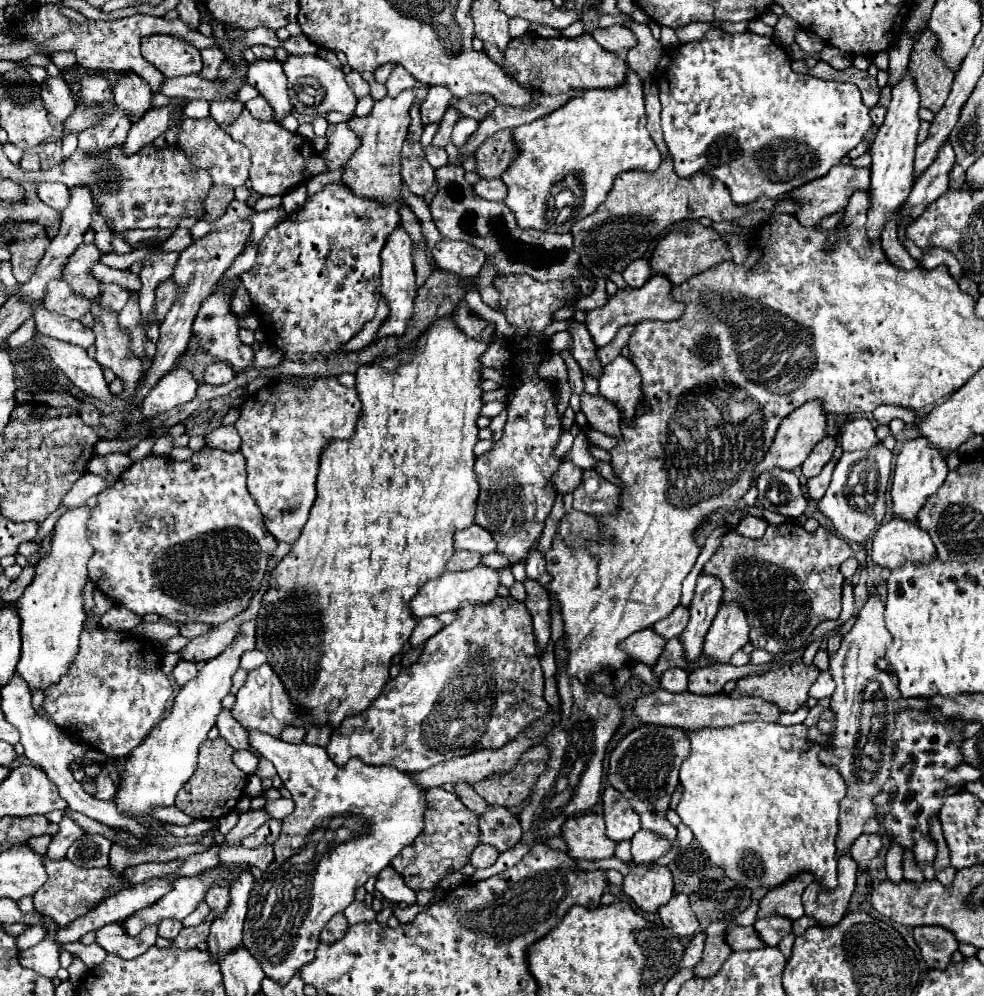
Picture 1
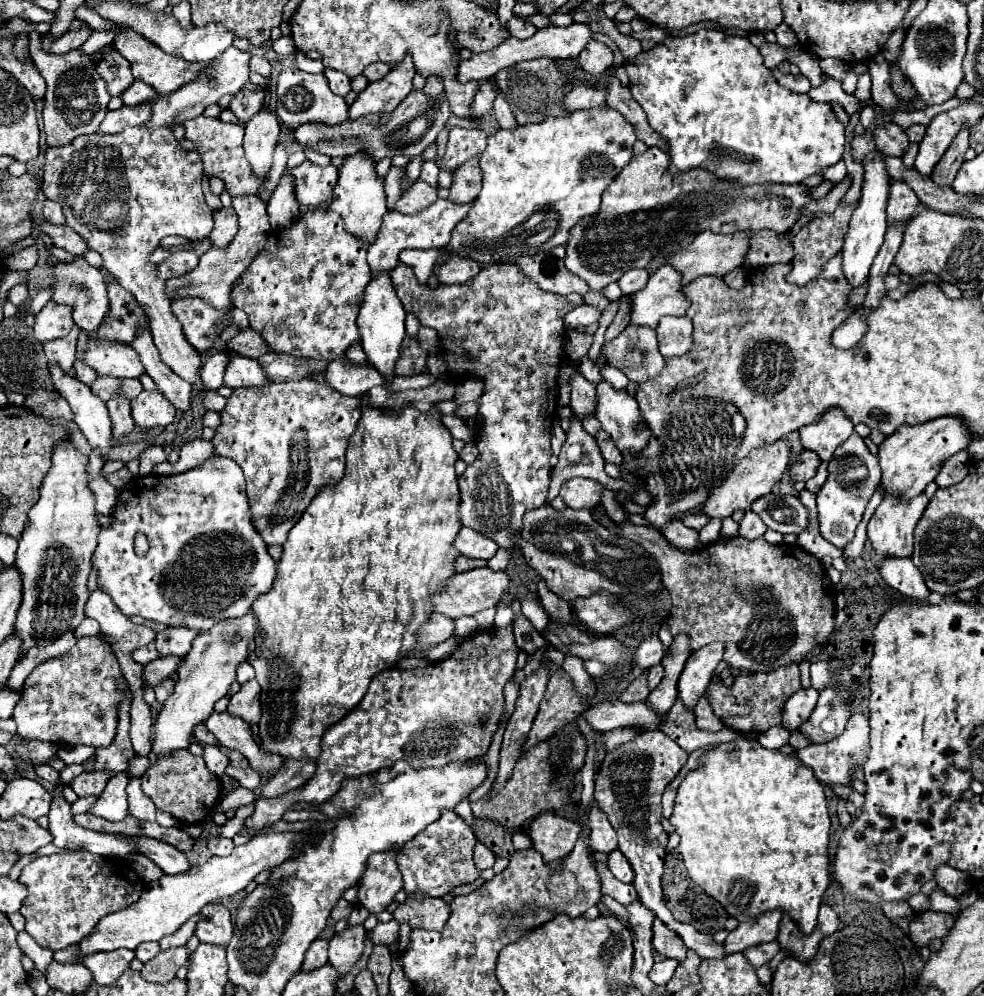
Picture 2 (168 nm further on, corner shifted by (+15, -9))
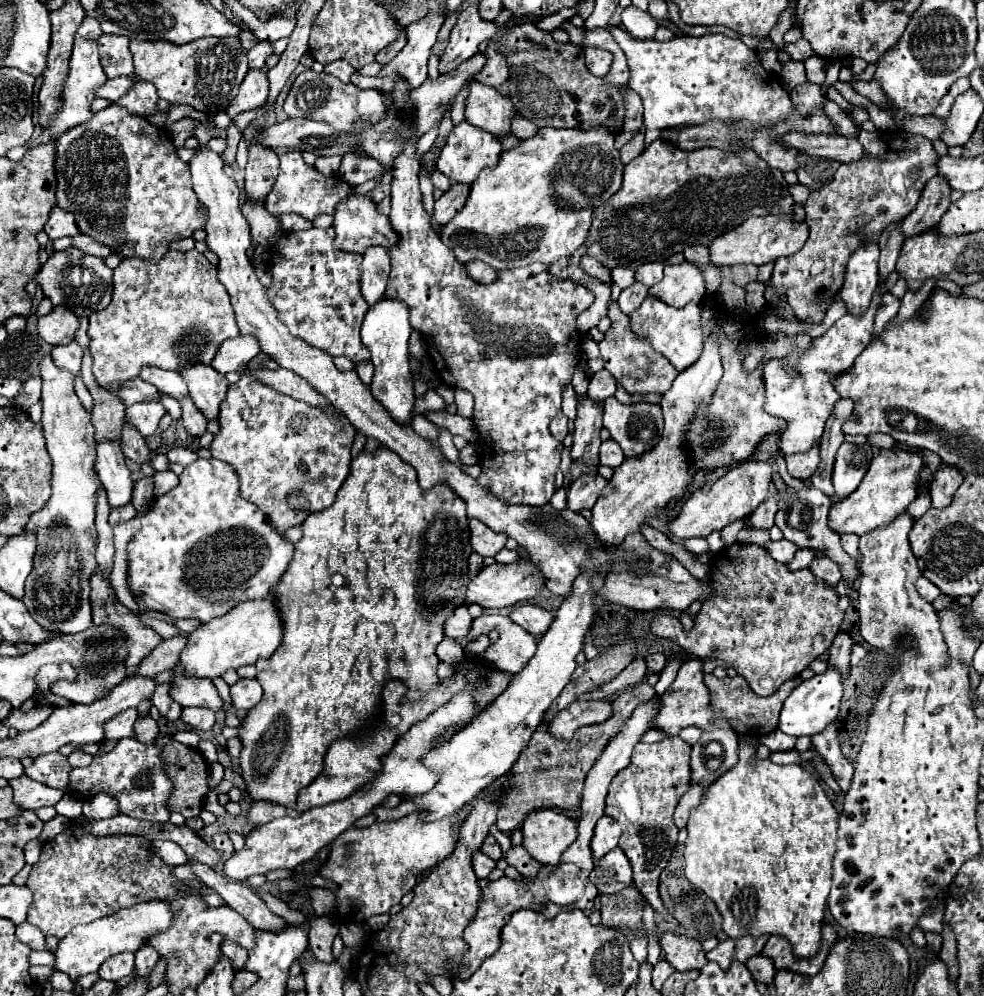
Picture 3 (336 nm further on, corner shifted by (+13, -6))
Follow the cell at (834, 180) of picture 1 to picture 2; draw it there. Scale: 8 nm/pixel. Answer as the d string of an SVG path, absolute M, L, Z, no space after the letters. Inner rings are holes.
M649 147L643 155L631 159L627 167L617 175L617 179L607 187L601 209L593 217L581 219L567 243L565 265L571 273L581 277L591 291L601 291L611 281L617 281L625 271L637 267L649 267L649 263L659 255L659 251L671 247L671 243L681 243L689 235L699 235L703 231L713 233L733 233L733 231L759 231L773 229L777 233L789 231L803 203L807 203L807 187L803 185L783 185L783 183L763 183L763 185L745 185L737 187L735 183L721 181L713 177L707 169L689 169L681 173L669 171L669 155L657 147Z

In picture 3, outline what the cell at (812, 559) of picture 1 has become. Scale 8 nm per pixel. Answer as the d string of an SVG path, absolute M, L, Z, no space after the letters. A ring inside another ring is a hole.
M733 544L721 548L717 552L717 562L713 562L709 570L709 584L713 592L703 600L703 608L695 616L691 630L685 630L675 616L655 614L651 620L651 632L673 640L685 652L697 658L719 658L727 662L759 696L771 696L785 680L797 676L815 658L827 652L843 622L843 612L837 606L839 596L829 584L823 584L823 580L819 580L809 568L789 570L787 564L773 560L765 548L755 544Z

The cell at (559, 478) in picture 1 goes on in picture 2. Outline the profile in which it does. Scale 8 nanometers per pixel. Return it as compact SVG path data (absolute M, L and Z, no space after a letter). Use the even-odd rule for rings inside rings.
M573 477L561 487L561 497L571 509L595 509L601 501L601 493L605 487L593 479Z

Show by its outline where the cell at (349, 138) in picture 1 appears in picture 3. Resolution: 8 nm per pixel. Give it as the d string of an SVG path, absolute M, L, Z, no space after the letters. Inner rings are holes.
M291 150L283 156L279 156L281 166L279 166L279 176L267 196L267 210L273 216L281 216L281 214L301 214L307 220L313 220L317 214L333 214L335 204L343 198L349 196L351 186L347 182L343 182L339 176L323 176L321 172L317 172L313 166L307 166L301 158L301 152Z

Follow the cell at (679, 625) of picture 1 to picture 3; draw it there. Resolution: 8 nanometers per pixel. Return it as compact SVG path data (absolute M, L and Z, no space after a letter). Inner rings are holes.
M635 658L621 674L617 674L613 678L613 682L609 682L607 686L601 686L601 690L595 690L591 694L585 694L583 700L601 700L601 698L613 698L615 692L627 690L633 684L641 682L647 674L647 662L643 658Z

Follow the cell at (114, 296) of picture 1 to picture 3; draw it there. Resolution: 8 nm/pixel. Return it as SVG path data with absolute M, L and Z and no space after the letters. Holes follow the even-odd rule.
M67 248L63 252L53 252L49 260L41 266L41 270L35 274L33 282L39 284L45 292L45 296L53 302L53 306L65 306L75 316L91 316L95 310L107 308L111 302L111 276L113 270L105 266L103 258L89 256L79 252L77 248Z

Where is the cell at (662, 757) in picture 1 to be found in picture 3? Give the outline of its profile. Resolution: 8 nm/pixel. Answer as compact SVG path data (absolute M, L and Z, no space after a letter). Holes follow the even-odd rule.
M673 736L663 742L645 744L639 742L631 754L627 768L619 770L613 778L607 794L605 814L611 816L623 830L619 848L625 852L633 866L633 882L647 904L653 906L667 922L679 926L679 922L667 912L659 896L659 874L669 862L669 856L677 844L679 828L673 822L673 810L679 798L689 788L689 754L691 746L681 738Z

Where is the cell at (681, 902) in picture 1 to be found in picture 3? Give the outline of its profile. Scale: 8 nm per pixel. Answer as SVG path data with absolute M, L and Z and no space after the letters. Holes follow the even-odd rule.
M663 932L659 944L665 952L665 960L679 972L701 970L707 964L705 950L695 938L681 936L675 932Z

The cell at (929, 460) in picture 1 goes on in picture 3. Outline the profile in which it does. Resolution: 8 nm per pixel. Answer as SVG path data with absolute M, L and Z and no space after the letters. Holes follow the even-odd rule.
M903 512L903 516L897 516L891 524L883 526L883 528L875 528L867 534L861 536L859 542L859 550L863 554L863 566L861 566L861 586L859 586L859 630L861 636L865 638L865 642L887 650L889 654L895 654L897 650L897 642L895 638L899 638L901 634L911 634L917 650L919 650L919 666L929 670L929 672L937 672L937 668L943 668L945 658L947 658L947 644L943 640L943 634L939 630L939 616L933 610L933 606L929 602L925 602L917 590L915 590L915 580L921 574L921 570L917 568L917 558L913 556L911 544L909 544L909 530L913 526L913 516L909 512Z

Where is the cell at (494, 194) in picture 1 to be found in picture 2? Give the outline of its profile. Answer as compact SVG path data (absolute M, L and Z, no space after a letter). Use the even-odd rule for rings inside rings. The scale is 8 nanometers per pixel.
M437 199L427 209L415 213L415 215L403 215L397 211L389 211L383 217L381 231L375 239L375 243L367 251L367 263L371 267L371 277L391 271L399 265L399 253L403 249L433 249L433 247L445 247L449 243L449 235L457 223L457 219L465 217L465 211L469 211L469 205L455 205L447 199Z

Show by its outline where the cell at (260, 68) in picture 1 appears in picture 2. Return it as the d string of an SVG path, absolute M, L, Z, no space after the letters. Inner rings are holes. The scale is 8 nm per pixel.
M269 109L259 111L245 125L243 149L245 149L245 157L249 161L249 167L257 177L265 177L271 169L279 131L281 131L281 125Z

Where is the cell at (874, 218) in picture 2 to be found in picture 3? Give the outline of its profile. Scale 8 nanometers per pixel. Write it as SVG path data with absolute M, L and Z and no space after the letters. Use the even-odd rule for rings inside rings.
M877 240L863 244L851 254L845 268L845 282L843 288L839 290L839 298L847 304L851 314L865 312L871 302L871 294L879 282L877 262L879 262Z

